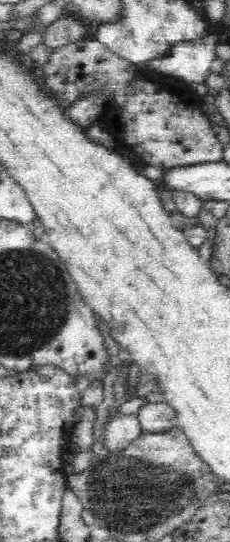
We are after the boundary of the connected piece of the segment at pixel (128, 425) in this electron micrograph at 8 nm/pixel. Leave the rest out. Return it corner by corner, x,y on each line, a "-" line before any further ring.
138,413
119,415
105,427
102,443
105,449
118,451
142,434

